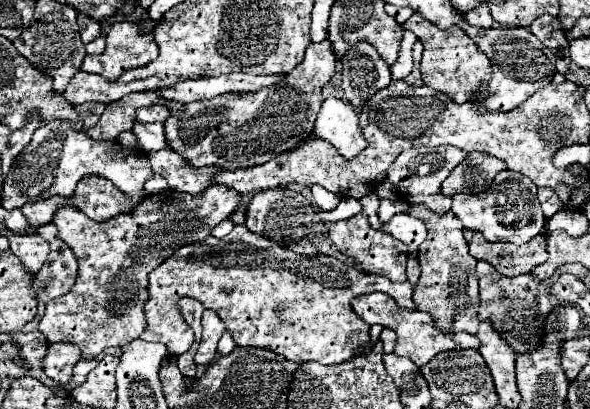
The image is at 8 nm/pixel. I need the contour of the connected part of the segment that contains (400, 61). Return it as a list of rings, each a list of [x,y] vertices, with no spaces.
[[[404,31],[402,43],[400,43],[400,51],[398,51],[398,59],[392,65],[392,79],[404,79],[410,71],[412,71],[412,45],[416,41],[416,35],[410,31]]]

